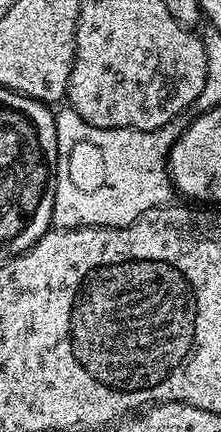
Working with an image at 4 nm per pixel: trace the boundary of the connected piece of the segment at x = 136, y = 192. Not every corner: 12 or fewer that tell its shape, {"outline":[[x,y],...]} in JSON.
{"outline":[[55,115],[54,228],[123,228],[171,203],[175,122]]}

